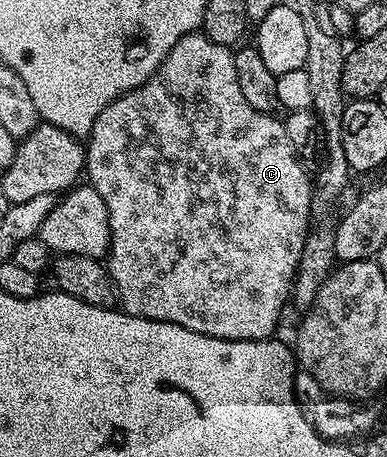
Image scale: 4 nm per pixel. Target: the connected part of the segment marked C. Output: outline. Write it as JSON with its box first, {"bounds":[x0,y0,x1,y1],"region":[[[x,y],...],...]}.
{"bounds":[86,33,314,341],"region":[[[203,33],[182,37],[170,53],[158,65],[149,79],[125,95],[120,95],[92,123],[92,132],[86,137],[86,179],[106,201],[110,213],[110,249],[106,266],[116,286],[116,298],[126,315],[137,315],[163,323],[182,325],[194,333],[202,333],[219,339],[254,341],[270,339],[277,334],[280,314],[290,303],[292,281],[296,278],[296,266],[302,257],[308,228],[313,222],[314,183],[310,171],[303,167],[301,156],[296,154],[290,137],[286,137],[283,122],[275,114],[267,115],[250,105],[242,97],[238,86],[238,73],[234,69],[234,54],[229,48],[210,41]]]}

